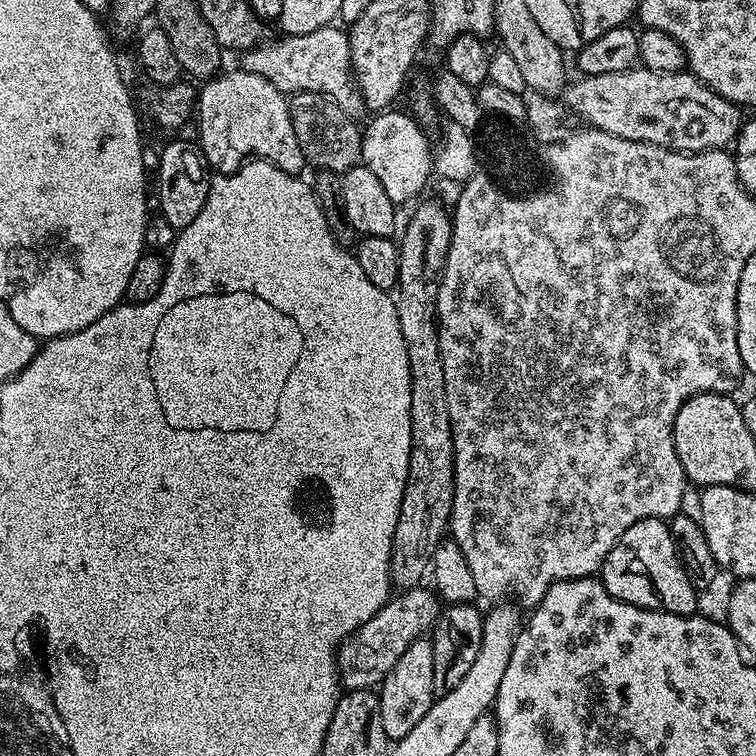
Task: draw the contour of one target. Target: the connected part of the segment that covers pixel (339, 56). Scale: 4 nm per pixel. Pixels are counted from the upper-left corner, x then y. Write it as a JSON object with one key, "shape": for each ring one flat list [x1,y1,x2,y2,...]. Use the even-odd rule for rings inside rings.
{"shape":[[336,27,319,28,310,34,297,36,281,35,280,40,261,42,243,53,242,68,250,74,266,78,267,82,285,94,317,92,329,96,338,110,342,110,342,114,357,122,363,121,366,109,360,87,356,85,356,75,352,72,348,33,343,27]]}

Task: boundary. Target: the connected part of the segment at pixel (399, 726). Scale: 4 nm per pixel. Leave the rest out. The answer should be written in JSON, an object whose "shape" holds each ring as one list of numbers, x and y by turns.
{"shape":[[428,638,415,640,394,662,394,670,386,674,386,678,378,685,380,697,380,713,382,714,382,730,386,730,389,741,395,742,406,738,418,722,422,722,426,710,430,710,436,696,434,690,434,650]]}

